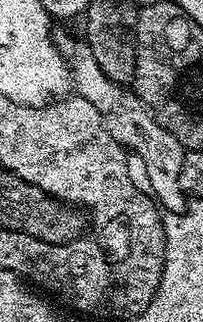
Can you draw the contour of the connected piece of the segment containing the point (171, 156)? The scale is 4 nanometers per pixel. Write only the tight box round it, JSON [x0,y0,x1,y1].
[70,44,186,214]

